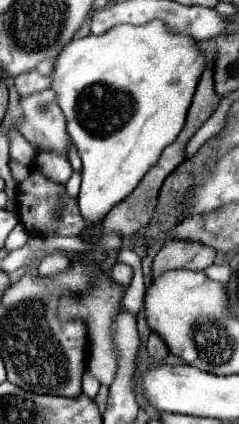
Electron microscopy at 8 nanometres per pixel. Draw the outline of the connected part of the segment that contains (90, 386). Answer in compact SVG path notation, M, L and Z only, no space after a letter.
M86 365L86 369L84 369L84 377L82 377L82 391L84 391L84 393L90 393L90 397L94 399L96 393L98 393L98 387L100 387L100 383L92 377L90 367Z

